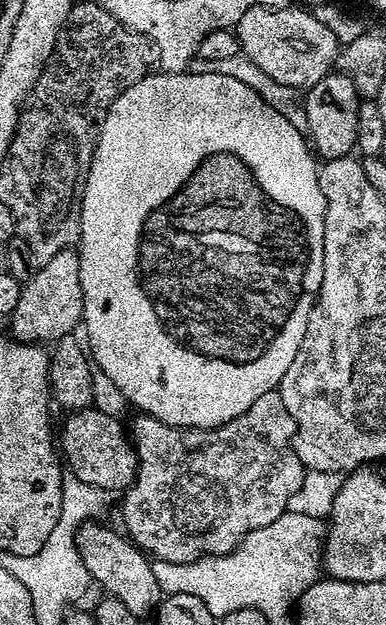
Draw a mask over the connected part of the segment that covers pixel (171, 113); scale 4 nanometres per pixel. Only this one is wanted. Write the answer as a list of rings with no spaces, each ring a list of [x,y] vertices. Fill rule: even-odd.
[[[152,73],[147,75],[137,85],[130,87],[125,93],[113,101],[113,105],[104,117],[99,141],[95,144],[95,156],[91,159],[91,171],[87,175],[87,184],[83,187],[83,208],[81,209],[81,229],[79,230],[79,241],[77,252],[80,257],[80,279],[81,289],[84,291],[86,303],[86,314],[82,322],[89,327],[86,346],[93,356],[93,363],[104,370],[113,379],[114,385],[120,387],[121,393],[126,395],[126,402],[139,406],[138,410],[144,415],[152,415],[168,423],[170,427],[182,427],[184,429],[214,429],[223,422],[233,421],[240,411],[247,411],[257,397],[278,388],[279,379],[285,377],[285,369],[293,365],[295,348],[301,345],[303,340],[303,328],[309,321],[311,304],[316,295],[319,294],[319,276],[323,266],[323,242],[325,241],[325,197],[319,184],[319,172],[317,163],[311,160],[312,148],[305,138],[304,132],[293,129],[281,113],[277,113],[263,96],[257,94],[249,85],[241,85],[241,81],[233,81],[233,77],[221,77],[213,73],[204,75],[193,75],[190,73]]]

